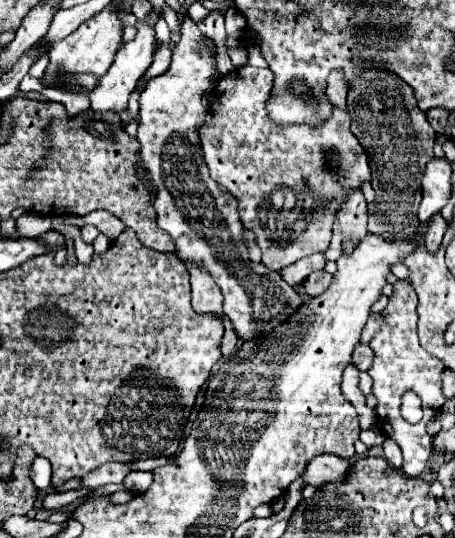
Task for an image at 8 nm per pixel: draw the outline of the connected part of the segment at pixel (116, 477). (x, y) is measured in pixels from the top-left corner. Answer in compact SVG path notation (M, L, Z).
M105 463L105 465L93 469L91 473L87 473L85 477L81 477L79 489L95 491L97 487L103 487L109 483L121 483L125 479L125 475L129 473L129 465L131 463Z

